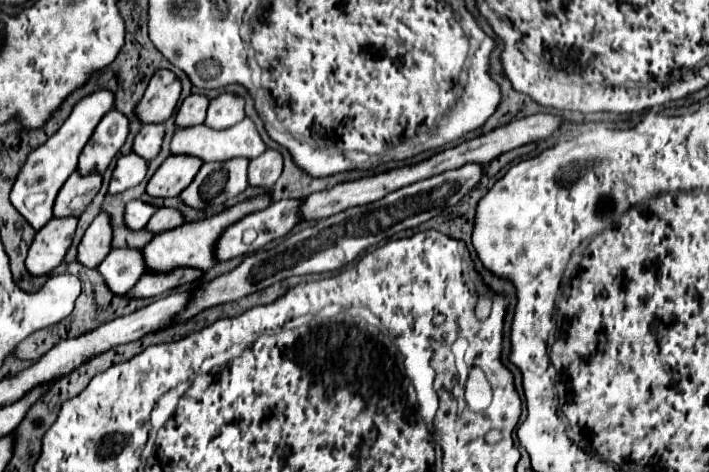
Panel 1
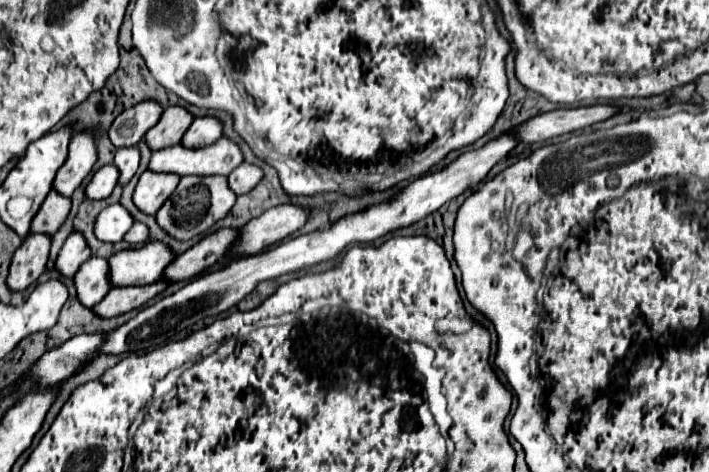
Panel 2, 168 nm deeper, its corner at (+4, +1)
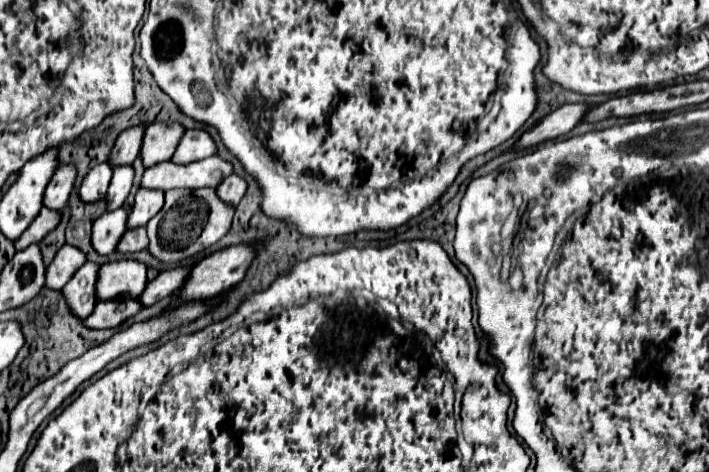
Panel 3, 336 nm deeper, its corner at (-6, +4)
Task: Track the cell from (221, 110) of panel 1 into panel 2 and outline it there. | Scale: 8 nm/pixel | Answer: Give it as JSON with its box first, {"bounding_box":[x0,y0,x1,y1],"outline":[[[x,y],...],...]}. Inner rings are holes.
{"bounding_box":[182,116,222,148],"outline":[[[204,116],[196,118],[192,126],[186,130],[182,136],[182,146],[184,148],[206,148],[214,144],[222,136],[222,124],[216,118]]]}

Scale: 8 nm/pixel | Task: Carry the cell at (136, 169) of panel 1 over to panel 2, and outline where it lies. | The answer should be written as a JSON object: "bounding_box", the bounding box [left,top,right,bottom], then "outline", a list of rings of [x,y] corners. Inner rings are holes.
{"bounding_box":[84,164,118,200],"outline":[[[112,164],[108,166],[102,166],[94,176],[92,180],[88,182],[88,186],[84,188],[84,194],[86,198],[90,200],[102,200],[102,198],[108,198],[114,190],[118,182],[118,170],[114,170]]]}

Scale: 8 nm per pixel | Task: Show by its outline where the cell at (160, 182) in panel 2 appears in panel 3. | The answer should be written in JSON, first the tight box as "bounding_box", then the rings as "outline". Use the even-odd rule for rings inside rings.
{"bounding_box":[128,191,164,229],"outline":[[[138,191],[134,207],[128,215],[128,229],[146,225],[164,205],[164,191]]]}

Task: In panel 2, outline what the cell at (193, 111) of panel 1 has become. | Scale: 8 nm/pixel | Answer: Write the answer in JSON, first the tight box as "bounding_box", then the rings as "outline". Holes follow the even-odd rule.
{"bounding_box":[144,106,194,152],"outline":[[[180,106],[166,108],[162,112],[162,118],[158,120],[158,124],[152,126],[144,136],[148,148],[152,152],[156,152],[156,150],[162,150],[162,148],[178,144],[182,140],[182,134],[188,130],[192,120],[194,118],[190,116],[190,112],[186,108],[180,108]]]}

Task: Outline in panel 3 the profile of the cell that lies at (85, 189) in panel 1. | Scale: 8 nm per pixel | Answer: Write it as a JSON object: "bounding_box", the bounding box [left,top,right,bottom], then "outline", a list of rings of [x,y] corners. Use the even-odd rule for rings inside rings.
{"bounding_box":[16,207,60,251],"outline":[[[42,207],[40,215],[34,219],[32,227],[28,227],[28,231],[24,231],[24,235],[16,241],[16,249],[22,251],[32,243],[40,243],[50,231],[54,231],[60,225],[60,211],[52,211],[48,207]]]}

